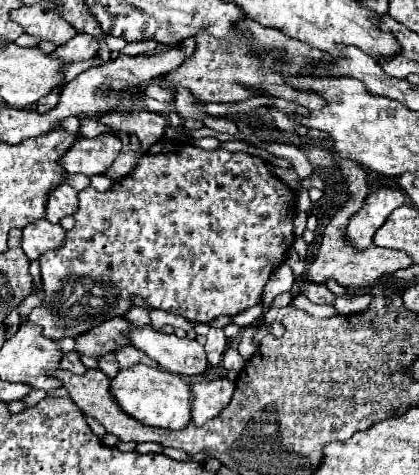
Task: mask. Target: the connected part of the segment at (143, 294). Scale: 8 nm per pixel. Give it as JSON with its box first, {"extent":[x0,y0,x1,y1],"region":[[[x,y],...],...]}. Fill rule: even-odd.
{"extent":[27,137,297,341],"region":[[[163,137],[155,145],[151,145],[149,151],[139,159],[135,169],[131,173],[127,173],[123,179],[115,181],[111,185],[111,189],[99,193],[95,187],[87,187],[85,191],[81,191],[79,209],[75,215],[75,229],[67,231],[65,247],[61,247],[61,251],[49,251],[39,257],[41,285],[43,285],[45,299],[43,299],[43,303],[39,303],[39,307],[35,307],[31,311],[31,315],[27,319],[33,323],[39,323],[39,327],[43,329],[41,333],[47,339],[57,341],[63,337],[77,337],[77,335],[83,335],[83,333],[95,329],[97,323],[101,325],[107,319],[123,317],[127,313],[127,309],[133,307],[133,297],[141,297],[151,309],[161,309],[161,311],[167,311],[173,315],[181,315],[181,317],[189,319],[191,323],[211,323],[219,315],[231,317],[231,315],[237,315],[237,313],[261,303],[261,293],[263,293],[267,279],[277,269],[277,265],[281,267],[285,263],[287,251],[291,249],[291,245],[295,241],[293,219],[297,213],[297,195],[289,185],[285,185],[273,171],[269,171],[267,165],[259,157],[253,157],[249,153],[241,153],[241,151],[229,153],[223,147],[219,147],[217,151],[205,151],[197,145],[183,145],[183,147],[165,145],[165,149],[161,149],[163,143],[169,143],[169,139]]]}

